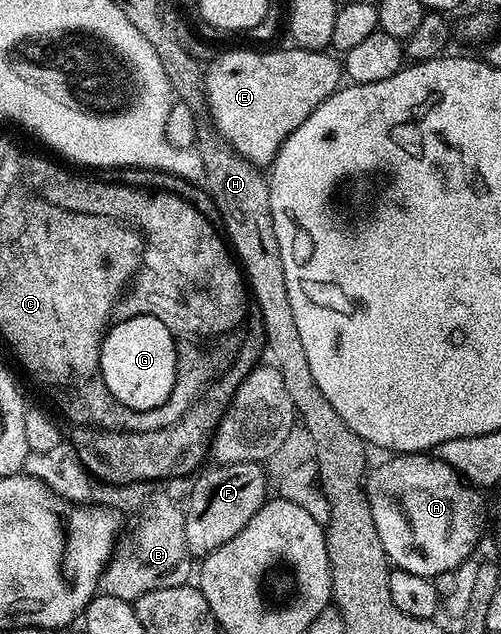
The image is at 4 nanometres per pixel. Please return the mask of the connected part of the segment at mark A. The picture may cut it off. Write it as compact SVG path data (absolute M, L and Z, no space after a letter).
M396 453L367 472L366 488L374 526L393 568L432 579L455 571L458 565L473 558L472 550L484 523L484 499L480 496L483 494L450 465L433 459L428 453Z

